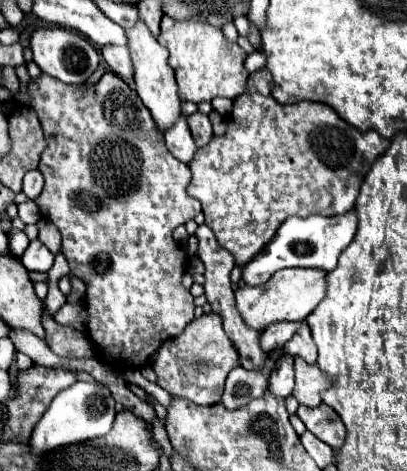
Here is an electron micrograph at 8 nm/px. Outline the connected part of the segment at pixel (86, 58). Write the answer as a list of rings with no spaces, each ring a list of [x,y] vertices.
[[[38,27],[30,35],[30,49],[34,53],[36,65],[44,73],[48,73],[48,75],[52,75],[52,77],[56,77],[56,79],[60,79],[64,83],[72,83],[72,85],[84,83],[96,71],[96,67],[100,63],[98,49],[82,33],[78,33],[74,29]]]

